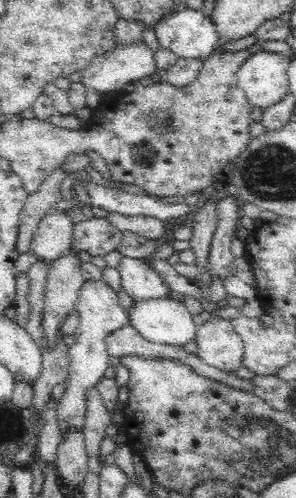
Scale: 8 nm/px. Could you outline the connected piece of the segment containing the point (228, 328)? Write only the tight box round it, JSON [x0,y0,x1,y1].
[196,314,243,373]

